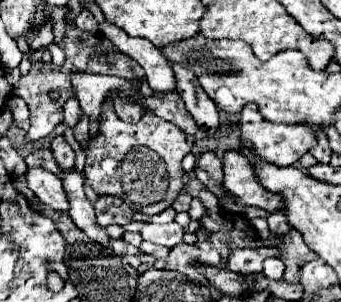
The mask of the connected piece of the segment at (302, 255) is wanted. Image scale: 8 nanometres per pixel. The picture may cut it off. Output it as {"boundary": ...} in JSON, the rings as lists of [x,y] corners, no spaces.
{"boundary":[[[292,229],[290,233],[286,233],[282,237],[284,241],[278,243],[278,247],[282,247],[282,255],[280,259],[284,261],[286,265],[286,271],[284,271],[284,279],[290,281],[290,283],[296,283],[298,281],[298,271],[304,263],[316,259],[316,253],[312,253],[312,249],[308,249],[308,245],[304,243],[302,235]]]}

